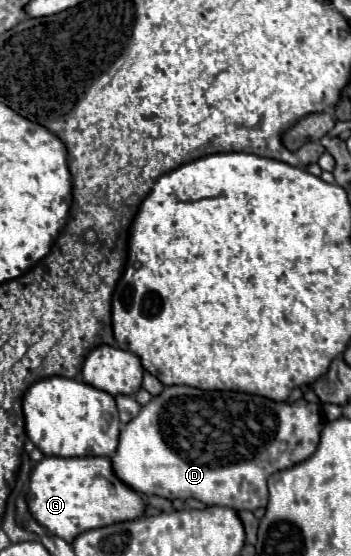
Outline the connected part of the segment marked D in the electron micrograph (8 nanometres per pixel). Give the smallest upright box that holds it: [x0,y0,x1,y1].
[112,387,322,509]

